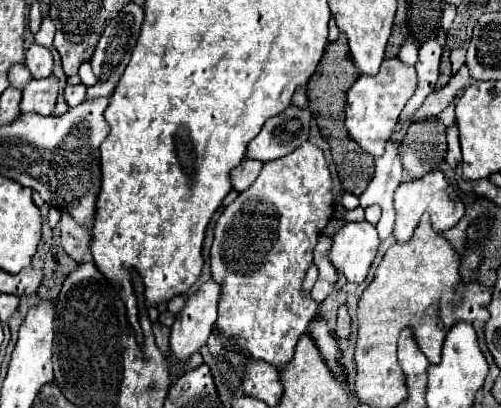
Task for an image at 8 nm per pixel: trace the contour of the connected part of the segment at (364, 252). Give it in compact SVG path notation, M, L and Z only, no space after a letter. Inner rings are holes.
M366 220L348 222L332 236L328 258L336 266L336 270L346 276L348 282L360 284L366 278L378 246L380 240L376 234L376 226Z

